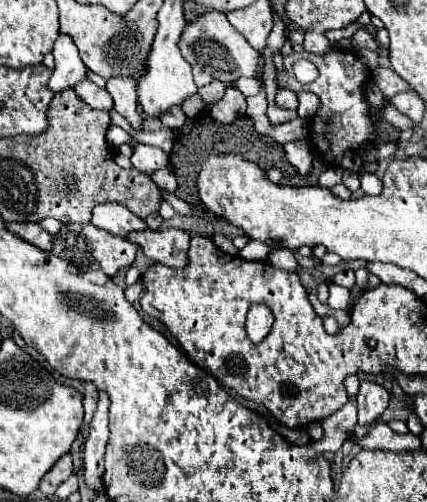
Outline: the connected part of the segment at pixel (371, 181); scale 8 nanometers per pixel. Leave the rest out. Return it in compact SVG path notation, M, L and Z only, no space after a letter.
M363 173L361 175L361 189L365 191L365 195L379 195L383 191L383 183L381 183L381 179L377 179L377 175Z

